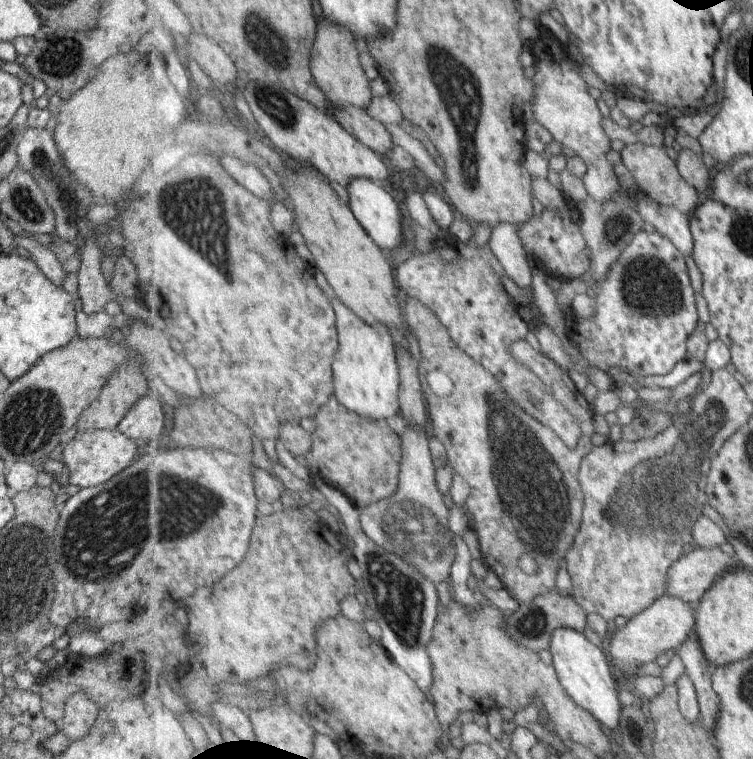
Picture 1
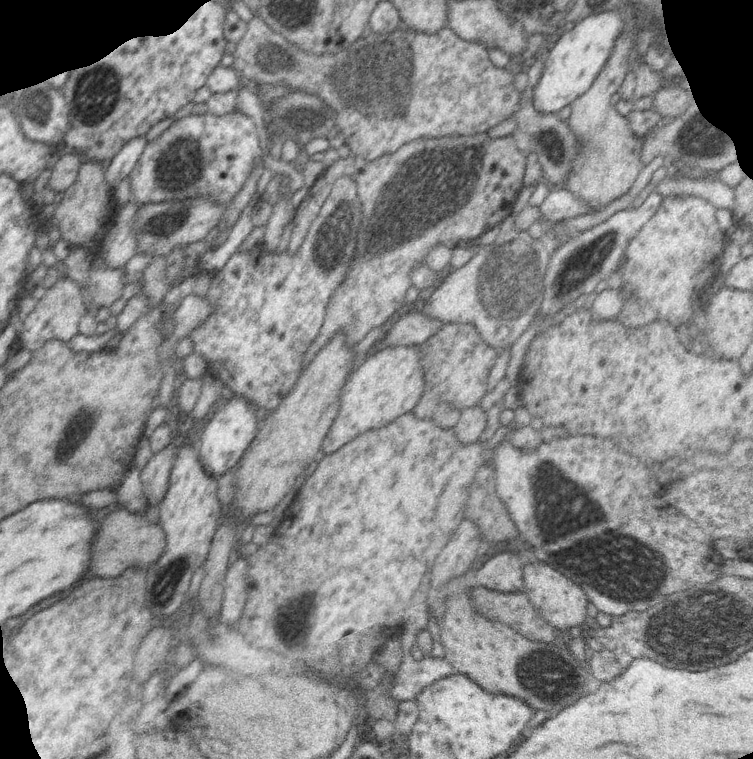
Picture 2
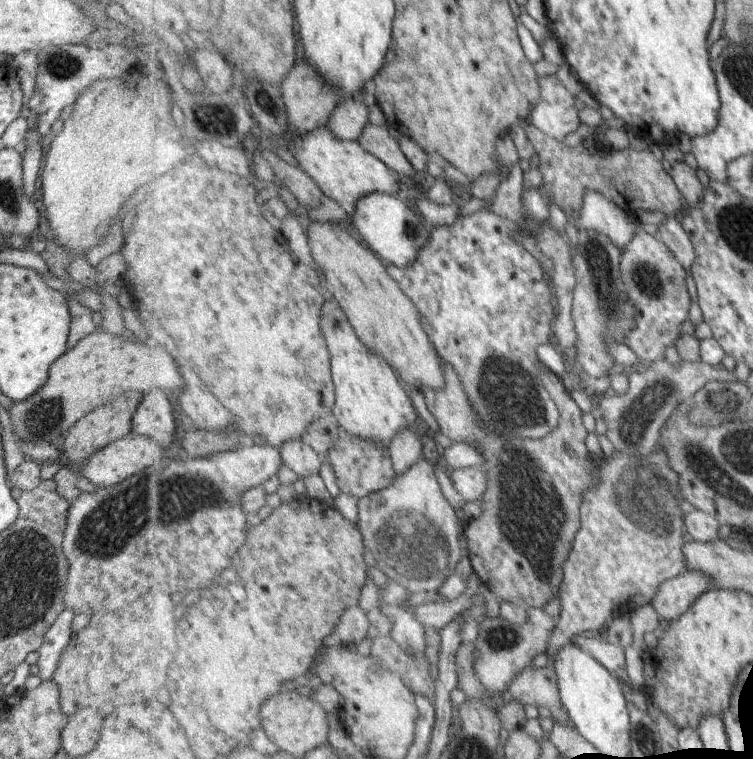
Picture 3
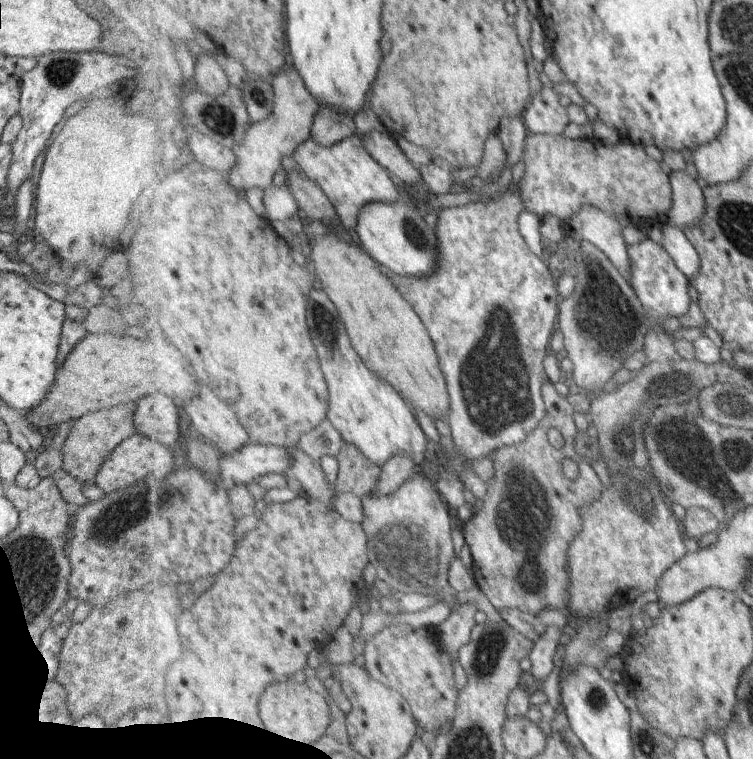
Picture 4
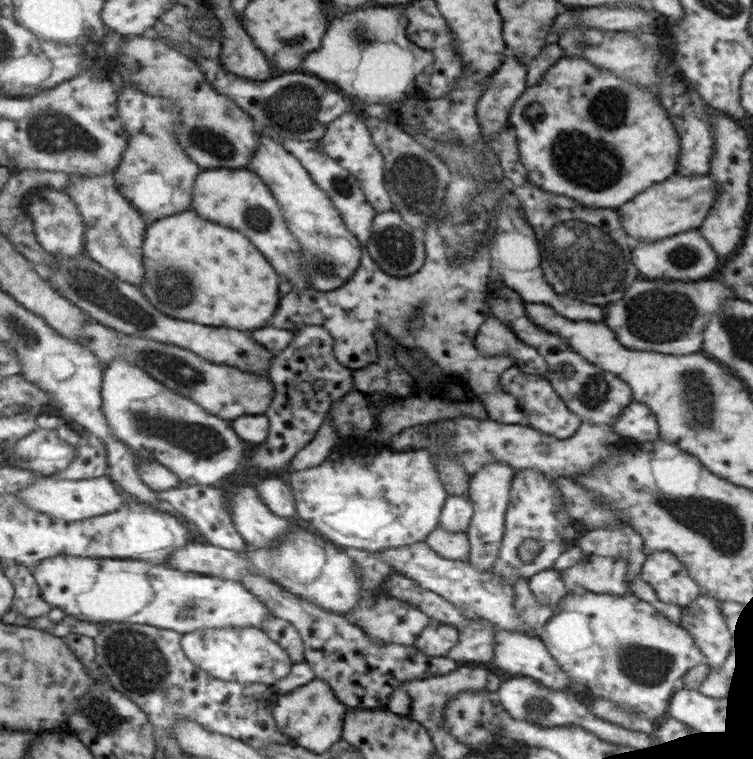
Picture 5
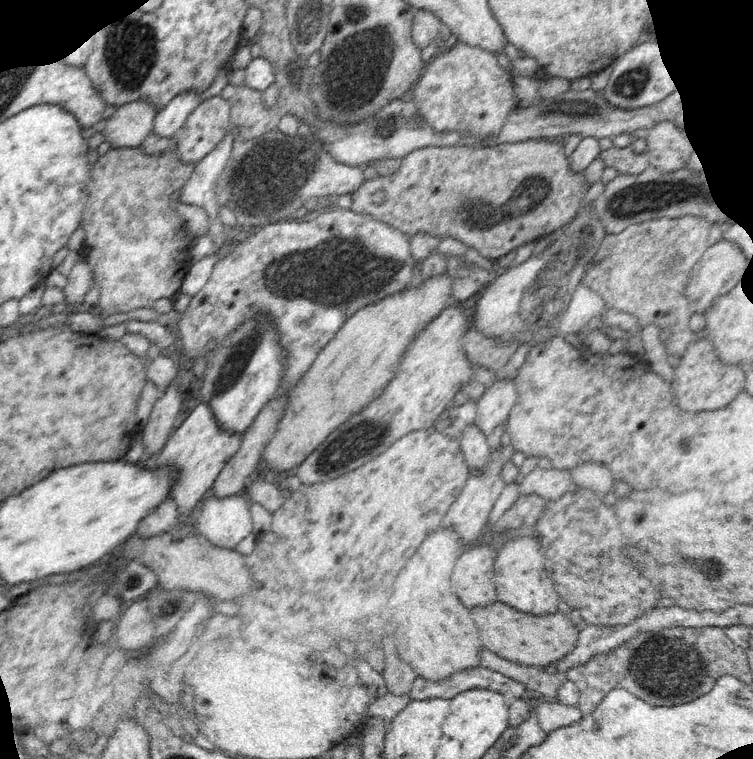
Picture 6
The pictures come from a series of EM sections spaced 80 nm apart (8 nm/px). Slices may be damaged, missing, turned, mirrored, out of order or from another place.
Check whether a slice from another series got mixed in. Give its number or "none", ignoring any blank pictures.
5

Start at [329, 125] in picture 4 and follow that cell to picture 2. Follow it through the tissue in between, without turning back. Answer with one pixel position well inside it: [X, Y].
[129, 491]

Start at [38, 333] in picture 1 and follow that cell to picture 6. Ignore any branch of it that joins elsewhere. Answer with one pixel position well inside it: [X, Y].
[430, 739]

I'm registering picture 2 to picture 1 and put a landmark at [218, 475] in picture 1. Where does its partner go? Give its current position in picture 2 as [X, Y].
[527, 487]

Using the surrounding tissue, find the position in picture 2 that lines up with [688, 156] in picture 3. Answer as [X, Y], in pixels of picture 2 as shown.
[48, 182]

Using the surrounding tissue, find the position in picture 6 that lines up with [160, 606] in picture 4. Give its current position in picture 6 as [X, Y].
[653, 527]

